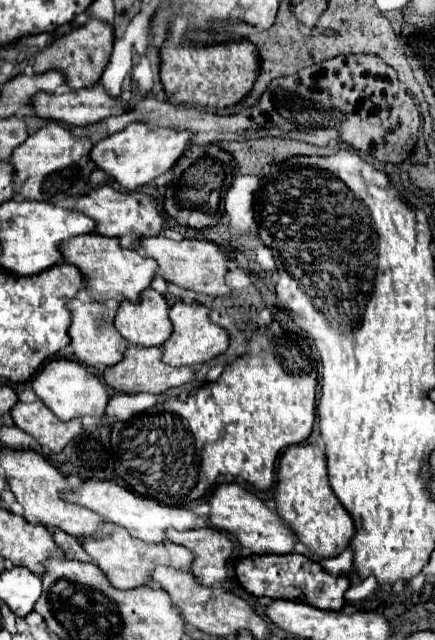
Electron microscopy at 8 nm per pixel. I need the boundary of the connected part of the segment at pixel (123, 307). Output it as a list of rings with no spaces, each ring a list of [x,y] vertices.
[[[147,289],[141,303],[123,301],[119,305],[115,327],[133,345],[163,345],[173,331],[169,303],[155,289]]]

